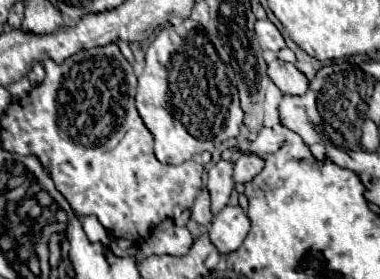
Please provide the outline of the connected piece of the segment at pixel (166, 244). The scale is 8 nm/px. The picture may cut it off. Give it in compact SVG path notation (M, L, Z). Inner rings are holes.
M171 219L153 227L151 235L141 245L141 255L185 255L193 243L187 227L177 227Z

